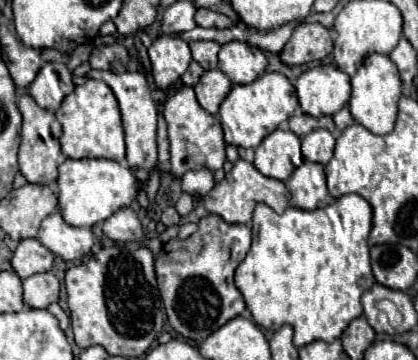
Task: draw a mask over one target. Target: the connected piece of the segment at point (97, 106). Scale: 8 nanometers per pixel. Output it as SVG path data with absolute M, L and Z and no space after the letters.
M87 79L83 85L75 87L75 91L63 100L56 112L56 118L63 125L63 135L59 139L61 151L69 159L103 157L119 163L125 159L125 139L123 139L119 105L105 81Z

